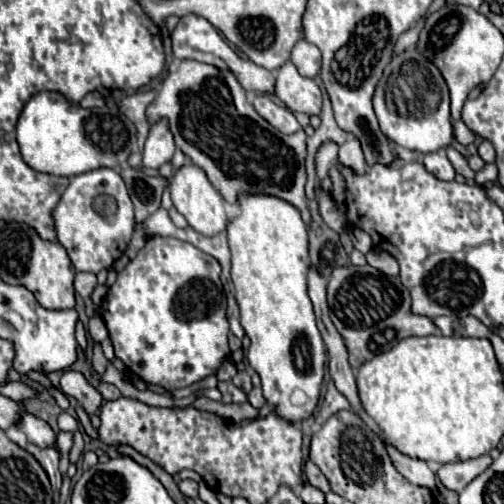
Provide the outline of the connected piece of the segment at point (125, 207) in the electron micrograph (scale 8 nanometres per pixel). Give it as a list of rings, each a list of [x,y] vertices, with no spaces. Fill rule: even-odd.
[[[99,168],[73,176],[53,208],[53,222],[57,240],[65,246],[75,270],[97,274],[113,266],[113,262],[123,254],[119,240],[131,240],[135,230],[133,202],[123,186],[123,178],[111,168]]]

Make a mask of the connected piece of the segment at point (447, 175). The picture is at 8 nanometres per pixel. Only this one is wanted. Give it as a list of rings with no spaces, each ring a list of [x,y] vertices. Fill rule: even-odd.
[[[441,150],[441,152],[433,152],[433,154],[427,154],[425,160],[423,160],[425,168],[439,180],[455,180],[455,170],[447,158],[447,154]]]

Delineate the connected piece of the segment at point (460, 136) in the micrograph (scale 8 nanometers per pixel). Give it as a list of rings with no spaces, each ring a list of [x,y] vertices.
[[[453,122],[453,130],[455,130],[455,138],[461,142],[461,144],[473,144],[475,140],[477,140],[477,136],[475,136],[475,132],[473,130],[469,130],[467,126],[465,126],[465,122]]]

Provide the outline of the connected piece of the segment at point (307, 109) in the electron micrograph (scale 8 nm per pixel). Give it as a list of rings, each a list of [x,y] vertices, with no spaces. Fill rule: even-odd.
[[[285,62],[275,72],[275,98],[293,112],[303,112],[307,116],[321,112],[321,90],[319,86],[297,72],[291,62]]]

